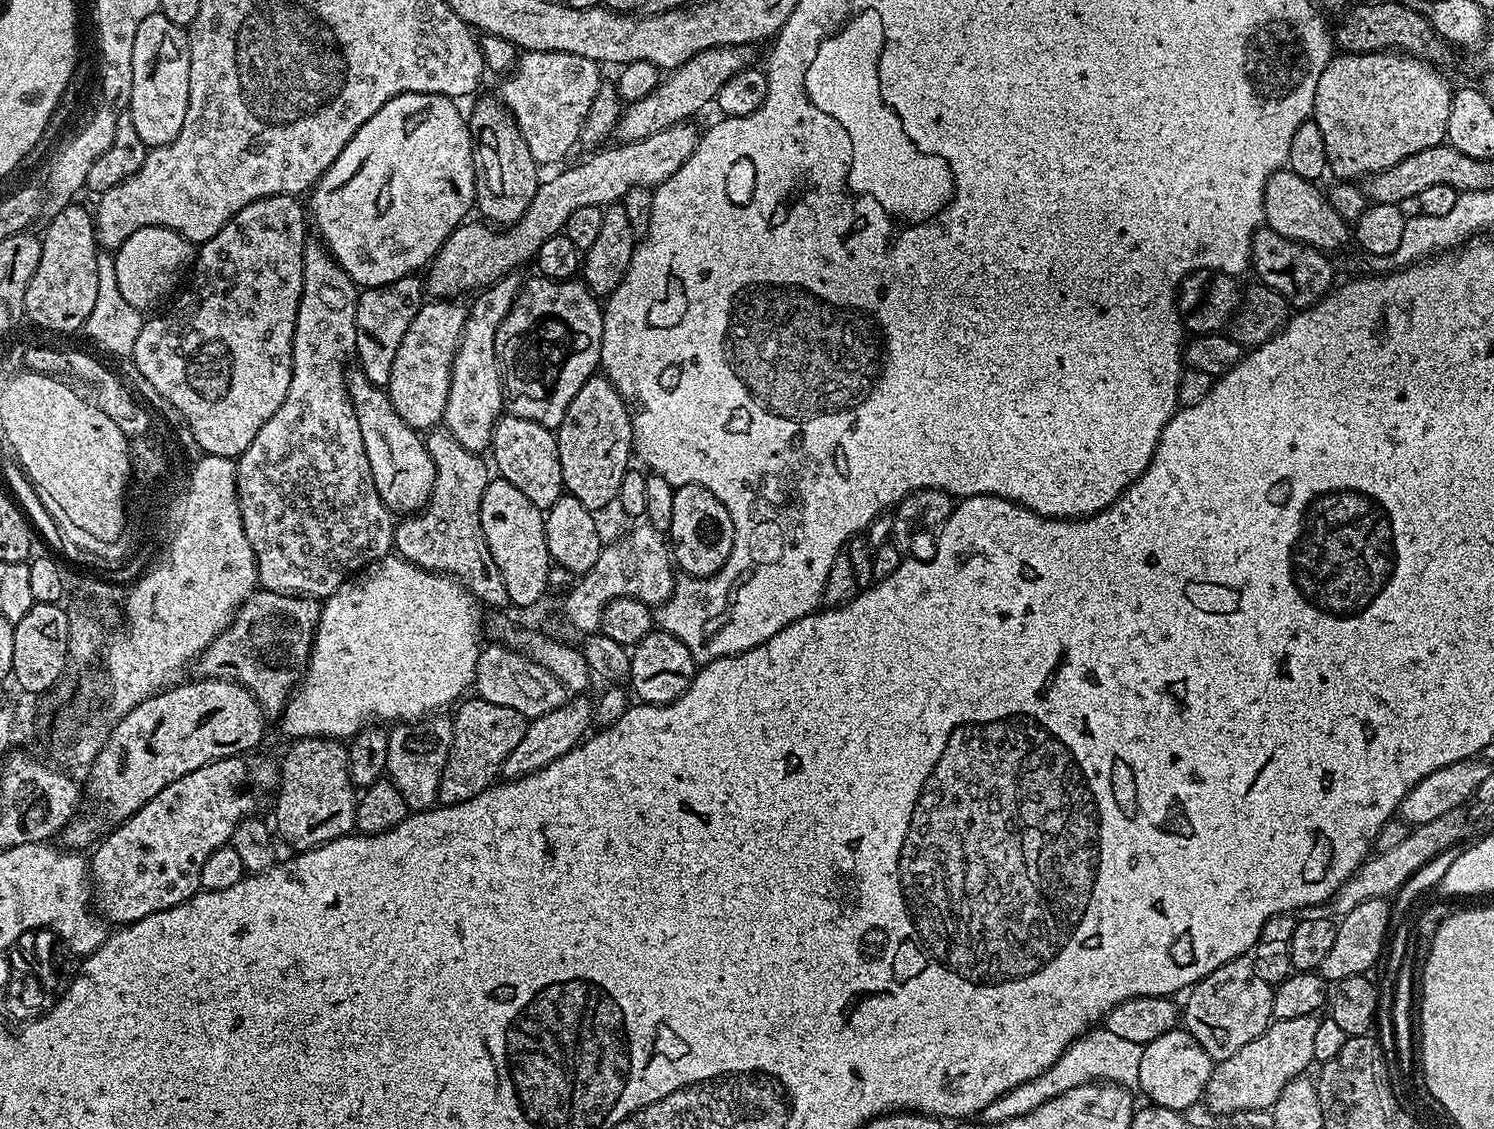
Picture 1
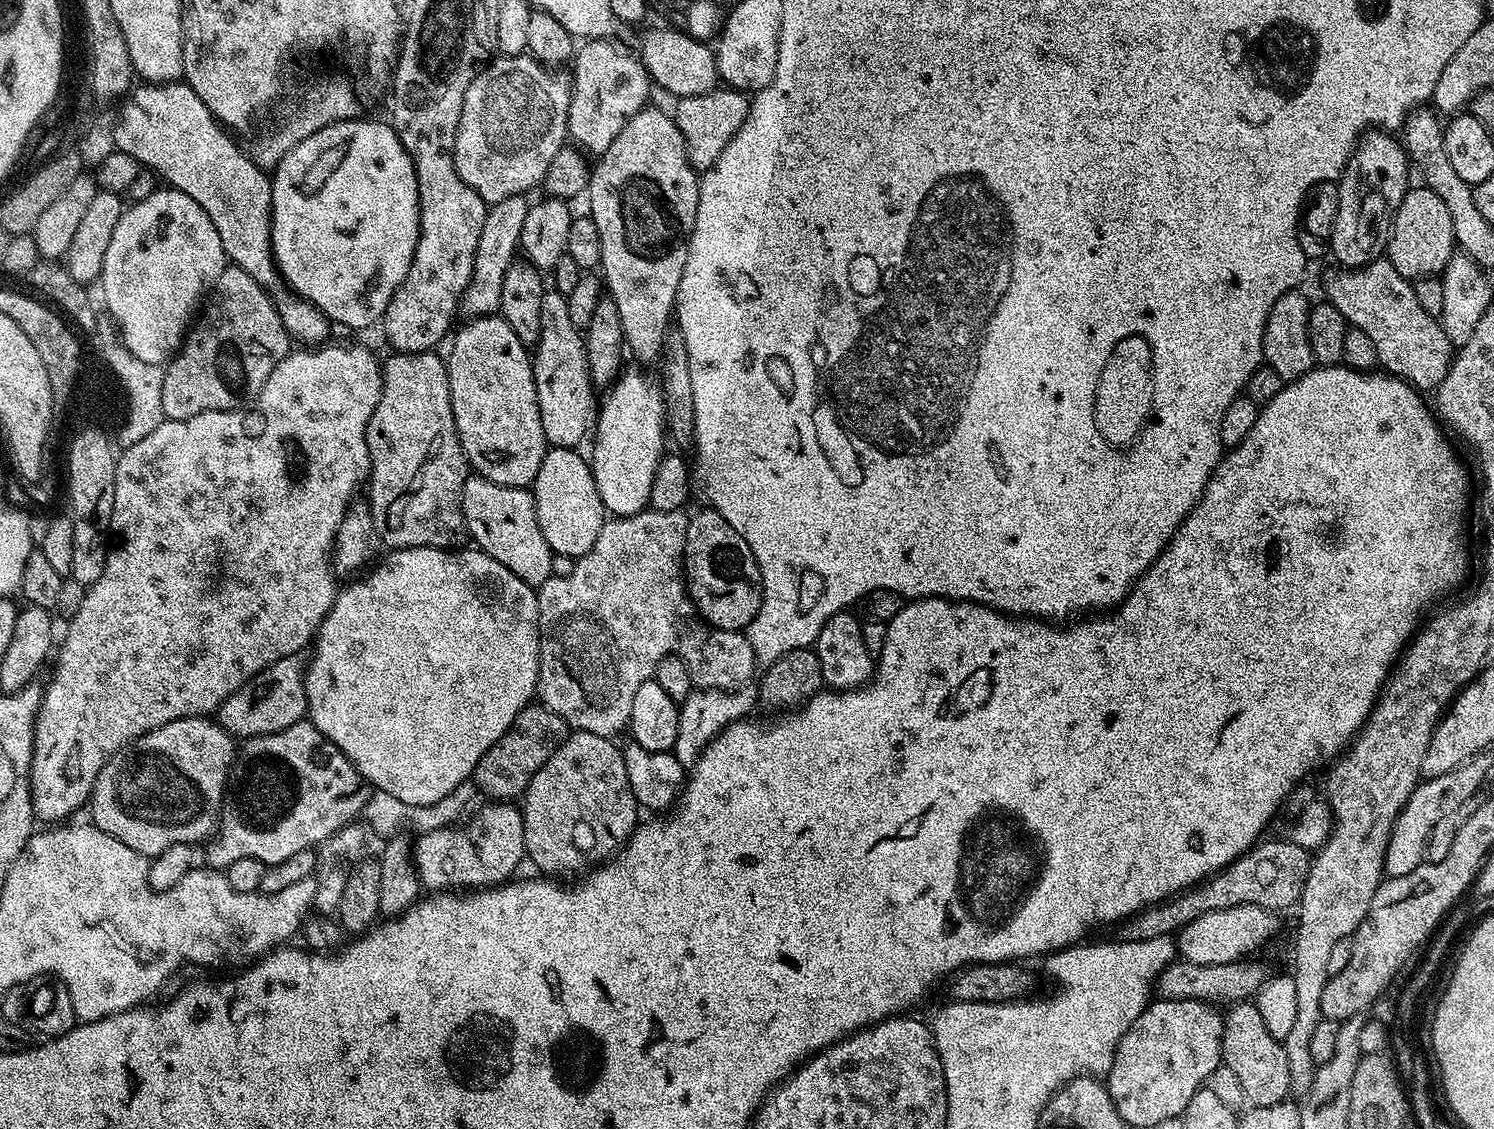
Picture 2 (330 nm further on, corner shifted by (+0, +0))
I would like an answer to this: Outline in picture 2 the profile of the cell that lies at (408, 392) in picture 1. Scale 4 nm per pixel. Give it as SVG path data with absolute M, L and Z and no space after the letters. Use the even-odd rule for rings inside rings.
M527 195L511 196L502 198L502 202L491 205L486 214L486 222L482 222L482 235L478 238L478 250L474 254L474 274L470 286L464 292L464 297L460 299L460 312L468 318L477 316L490 316L500 311L502 302L502 282L506 280L506 270L511 266L512 261L517 257L520 247L520 235L522 225L526 222L526 214L530 207L530 200Z

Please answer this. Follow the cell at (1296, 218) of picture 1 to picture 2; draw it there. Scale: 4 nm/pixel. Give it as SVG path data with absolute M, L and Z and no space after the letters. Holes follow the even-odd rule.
M1381 258L1361 268L1336 270L1325 282L1324 292L1328 295L1325 296L1327 303L1335 306L1338 314L1342 314L1342 318L1347 320L1351 327L1362 330L1362 334L1366 334L1366 338L1374 342L1377 361L1385 373L1407 380L1417 390L1434 390L1446 378L1448 368L1452 364L1454 345L1444 333L1441 321L1422 310L1413 281L1402 278L1402 274L1394 270L1388 259Z

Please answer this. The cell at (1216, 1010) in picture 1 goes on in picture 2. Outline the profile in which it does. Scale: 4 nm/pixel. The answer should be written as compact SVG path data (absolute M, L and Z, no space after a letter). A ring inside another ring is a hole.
M1236 1002L1229 1012L1223 1013L1224 1029L1220 1035L1220 1058L1223 1067L1232 1071L1238 1087L1244 1091L1249 1105L1258 1107L1274 1106L1289 1099L1290 1062L1283 1043L1266 1030L1262 1014L1258 1014L1255 1003Z

